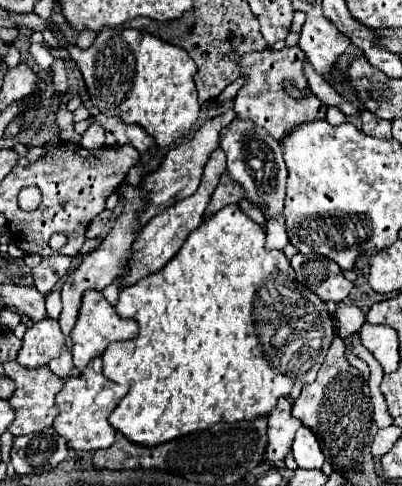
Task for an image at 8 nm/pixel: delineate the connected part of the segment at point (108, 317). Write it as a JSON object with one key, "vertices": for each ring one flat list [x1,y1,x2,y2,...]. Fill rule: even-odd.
{"vertices":[[87,292,87,296,83,298,83,308,79,312,79,320,71,332,71,340,73,340,73,364,79,372,83,372,87,368,87,364,91,362,91,358,95,356,103,356,103,352,107,350,109,344,113,342,125,342,125,340,133,340,139,334,139,328,133,320,123,320,117,316,115,308,105,300,105,296,101,292]]}

